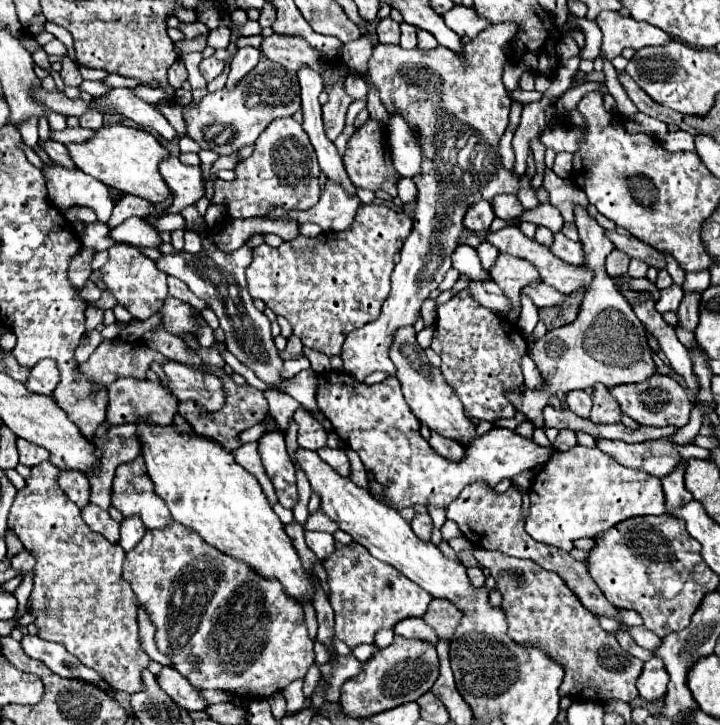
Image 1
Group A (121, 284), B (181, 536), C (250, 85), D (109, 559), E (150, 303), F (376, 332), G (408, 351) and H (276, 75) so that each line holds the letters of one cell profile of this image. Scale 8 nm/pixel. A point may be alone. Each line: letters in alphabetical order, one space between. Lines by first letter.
A E
B
C H
D
F
G

